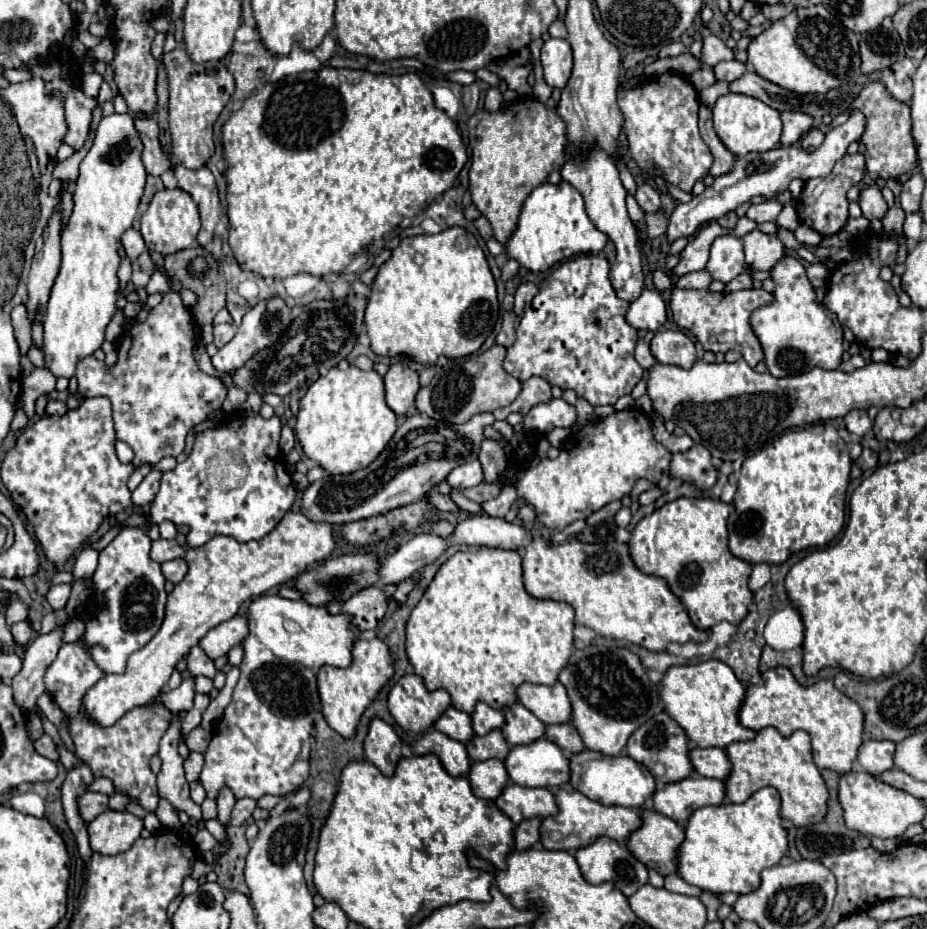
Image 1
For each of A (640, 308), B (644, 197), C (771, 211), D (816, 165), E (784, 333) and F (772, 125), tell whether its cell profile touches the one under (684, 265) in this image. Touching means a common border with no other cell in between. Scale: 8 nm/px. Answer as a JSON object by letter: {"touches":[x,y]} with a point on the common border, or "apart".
{"A":"apart","B":"apart","C":"apart","D":{"touches":[702,226]},"E":"apart","F":"apart"}

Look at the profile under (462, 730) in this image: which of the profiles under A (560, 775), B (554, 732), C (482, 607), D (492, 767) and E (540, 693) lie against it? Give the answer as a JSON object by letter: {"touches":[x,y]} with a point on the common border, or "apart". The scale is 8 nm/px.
{"A":"apart","B":"apart","C":{"touches":[460,709]},"D":"apart","E":"apart"}

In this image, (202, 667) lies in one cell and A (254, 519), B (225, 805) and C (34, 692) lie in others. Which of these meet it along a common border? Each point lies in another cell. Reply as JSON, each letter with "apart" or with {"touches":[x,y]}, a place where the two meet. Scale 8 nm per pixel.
{"A":"apart","B":"apart","C":"apart"}

